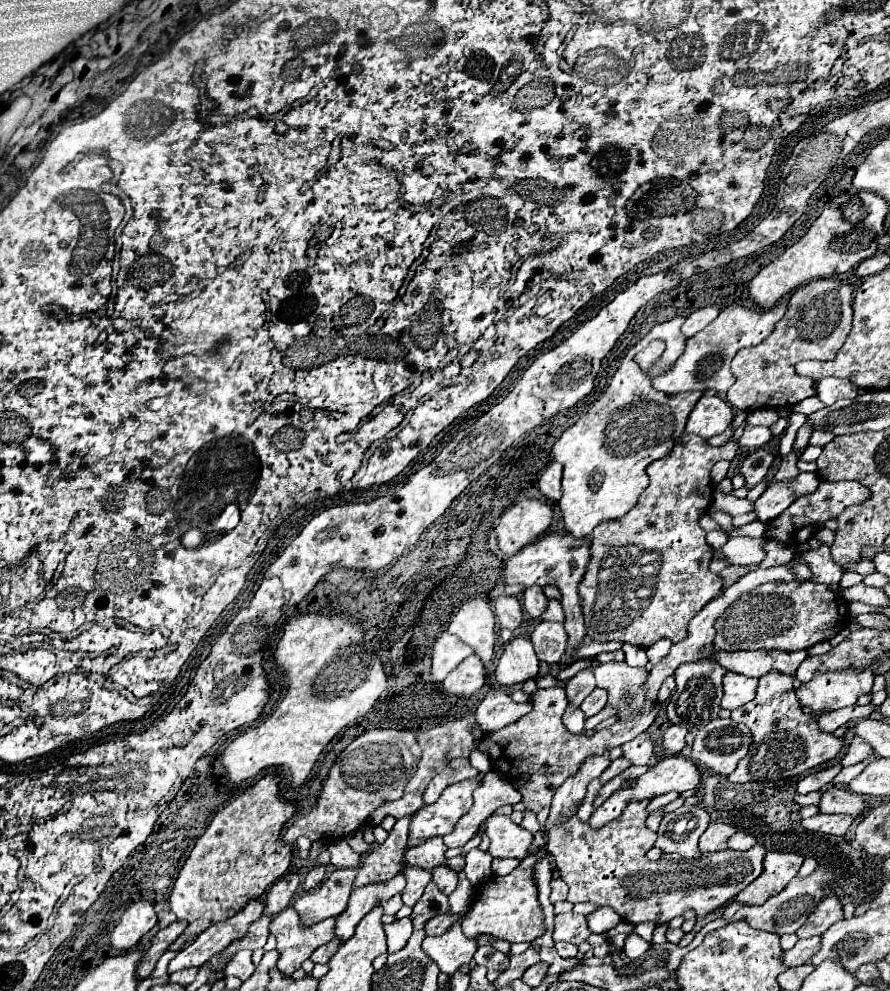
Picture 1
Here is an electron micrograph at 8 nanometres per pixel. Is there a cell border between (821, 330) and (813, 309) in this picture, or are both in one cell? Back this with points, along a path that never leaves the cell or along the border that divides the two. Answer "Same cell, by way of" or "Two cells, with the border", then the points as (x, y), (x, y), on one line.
Same cell, by way of (814, 320)

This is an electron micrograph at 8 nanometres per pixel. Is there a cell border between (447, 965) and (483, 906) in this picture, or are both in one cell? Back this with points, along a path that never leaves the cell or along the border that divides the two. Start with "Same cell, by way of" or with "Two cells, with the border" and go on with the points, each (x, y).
Two cells, with the border (466, 914), (466, 917), (464, 917), (464, 921), (462, 921), (462, 929), (469, 938), (475, 939)

